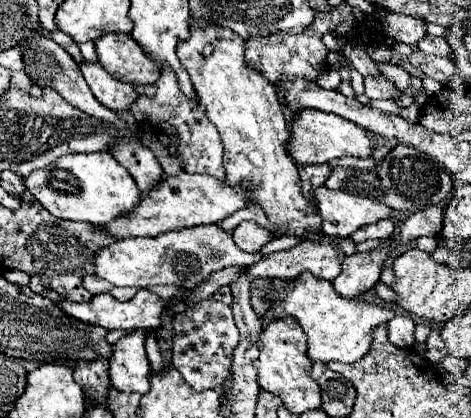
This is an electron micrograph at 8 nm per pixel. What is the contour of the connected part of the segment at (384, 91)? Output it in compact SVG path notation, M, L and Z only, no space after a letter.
M381 72L379 76L365 76L365 94L369 100L389 100L395 92L395 82L385 78Z

